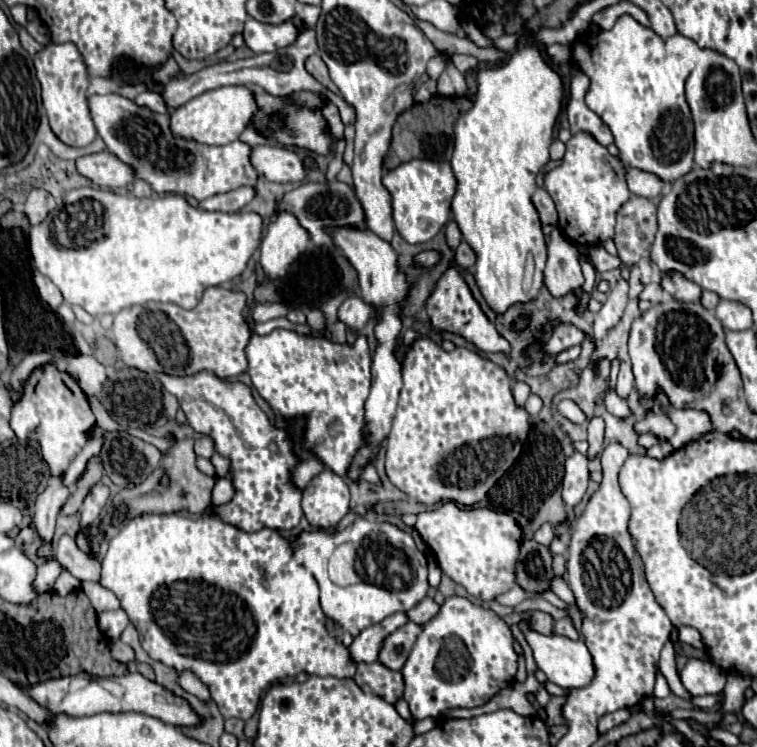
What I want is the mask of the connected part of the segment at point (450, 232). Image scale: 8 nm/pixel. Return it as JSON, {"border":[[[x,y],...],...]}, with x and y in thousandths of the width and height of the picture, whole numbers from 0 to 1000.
{"border":[[[594,296],[594,299],[589,301],[589,325],[592,325],[592,331],[600,336],[600,333],[608,328],[608,323],[610,323],[610,315],[608,315],[602,299]]]}

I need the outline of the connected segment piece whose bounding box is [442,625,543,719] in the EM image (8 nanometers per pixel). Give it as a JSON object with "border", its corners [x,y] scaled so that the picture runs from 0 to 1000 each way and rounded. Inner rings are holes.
{"border":[[[683,837],[674,838],[674,843],[679,854],[686,859],[695,882],[695,894],[697,900],[696,909],[692,914],[676,914],[668,922],[663,922],[655,933],[650,933],[642,944],[631,946],[631,949],[594,949],[589,954],[584,954],[584,963],[600,960],[600,963],[616,963],[616,960],[626,960],[626,957],[637,957],[637,954],[650,954],[658,949],[676,949],[690,960],[703,960],[708,957],[708,949],[703,946],[703,941],[695,936],[695,928],[708,926],[716,922],[717,917],[707,908],[709,897],[704,874],[694,857],[694,853]]]}

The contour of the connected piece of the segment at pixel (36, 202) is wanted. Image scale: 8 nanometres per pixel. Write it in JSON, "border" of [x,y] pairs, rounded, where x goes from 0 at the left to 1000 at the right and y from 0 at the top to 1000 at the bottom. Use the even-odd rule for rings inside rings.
{"border":[[[42,253],[34,272],[32,272],[32,288],[42,301],[50,301],[61,293],[61,288],[74,277],[71,264],[58,253]]]}

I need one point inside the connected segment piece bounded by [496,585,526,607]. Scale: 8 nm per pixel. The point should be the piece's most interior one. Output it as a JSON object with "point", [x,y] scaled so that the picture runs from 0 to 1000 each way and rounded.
{"point":[678,798]}

